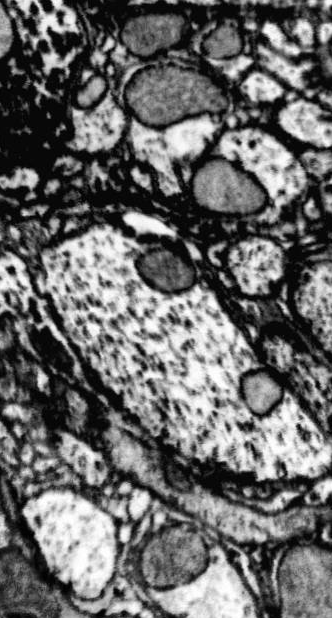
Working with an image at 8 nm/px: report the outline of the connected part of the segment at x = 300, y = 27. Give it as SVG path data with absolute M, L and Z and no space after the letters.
M294 17L294 19L290 19L290 25L288 25L286 31L302 47L314 47L316 45L316 27L306 17Z

